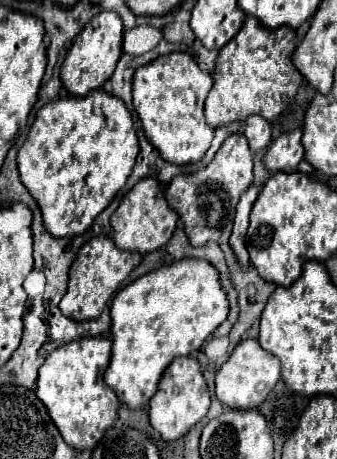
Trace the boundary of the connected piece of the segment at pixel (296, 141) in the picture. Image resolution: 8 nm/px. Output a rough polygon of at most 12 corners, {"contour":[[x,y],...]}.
{"contour":[[302,130],[278,136],[264,164],[294,172],[304,158]]}

